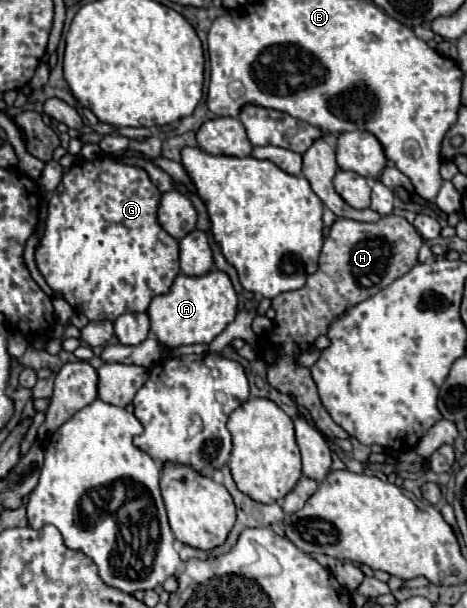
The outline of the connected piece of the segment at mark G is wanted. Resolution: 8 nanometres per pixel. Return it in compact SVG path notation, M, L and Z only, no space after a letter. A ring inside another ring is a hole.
M100 155L96 159L90 159L90 161L88 159L80 159L78 163L74 163L70 167L70 171L62 177L60 185L56 187L56 191L50 197L44 237L42 237L42 241L40 241L38 249L36 249L36 265L38 265L40 273L44 275L46 283L52 287L52 291L56 295L64 297L78 313L86 315L90 321L102 321L102 319L114 321L114 319L118 319L124 313L146 313L150 301L156 295L168 293L170 285L174 283L174 277L178 277L178 273L180 273L180 265L178 265L178 241L174 237L170 237L162 229L162 225L158 225L158 197L160 197L158 187L150 181L150 175L142 167L138 167L138 165L122 163L122 161L118 161L116 157L110 157L110 155Z

